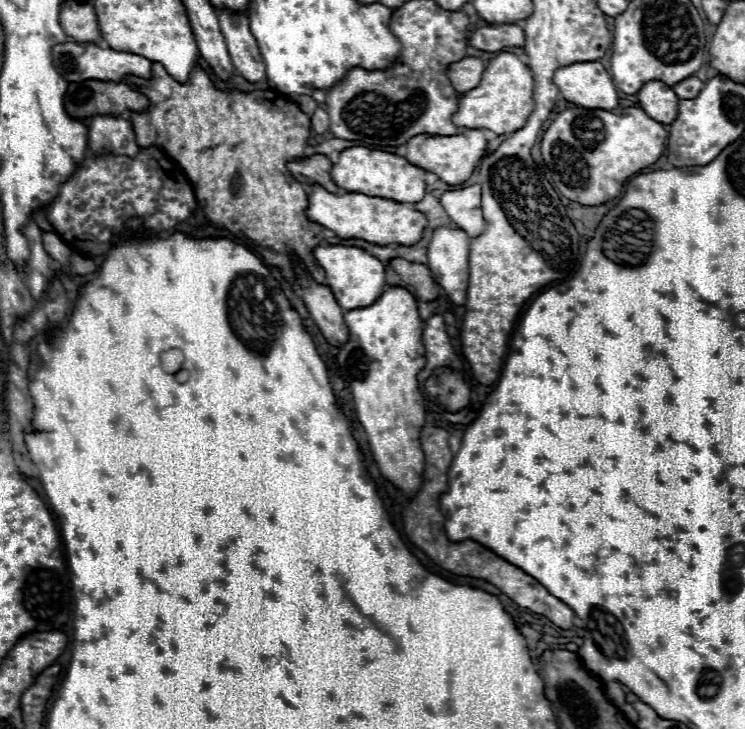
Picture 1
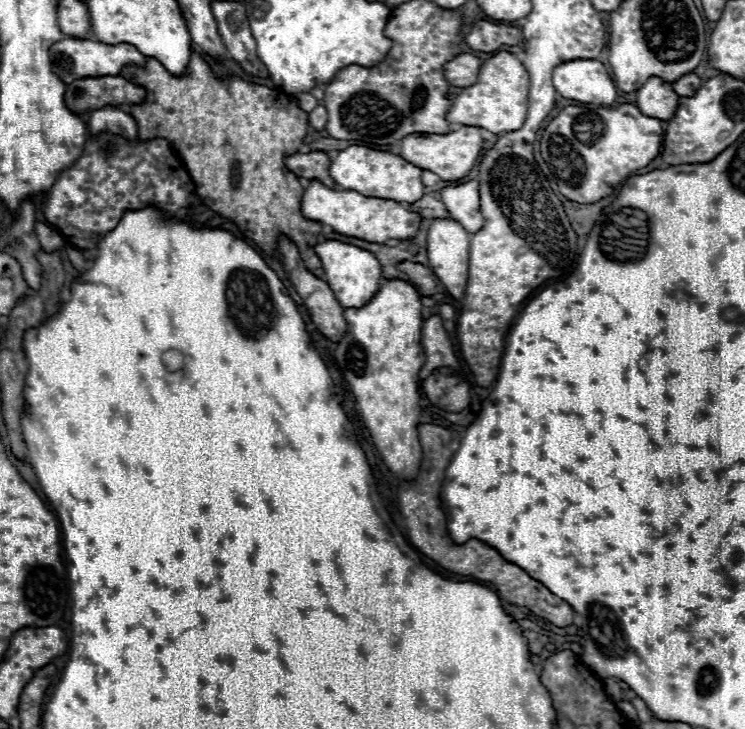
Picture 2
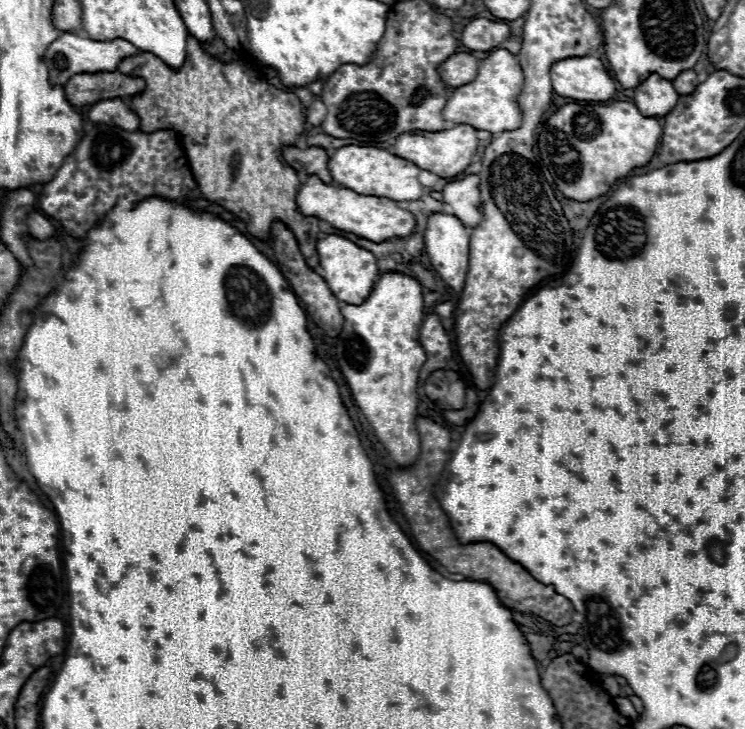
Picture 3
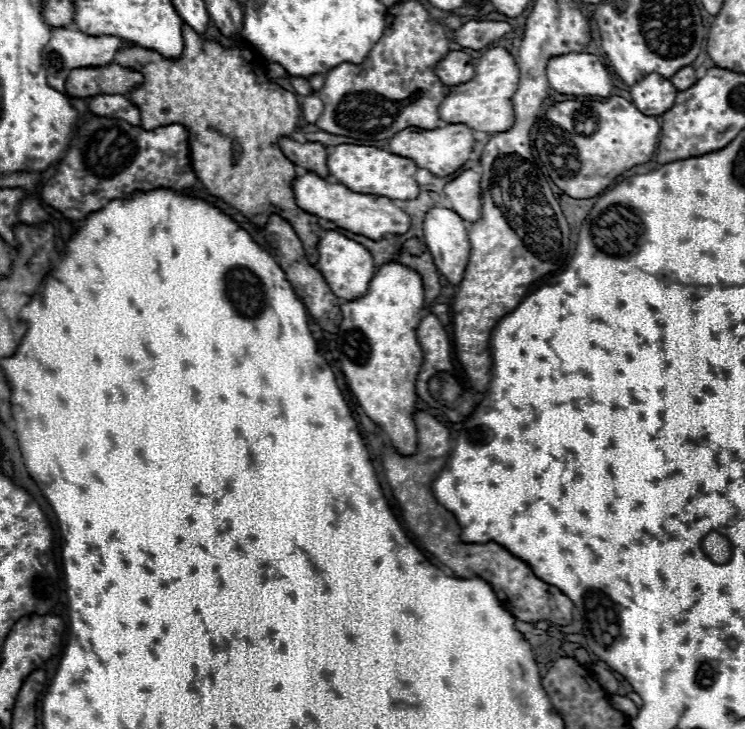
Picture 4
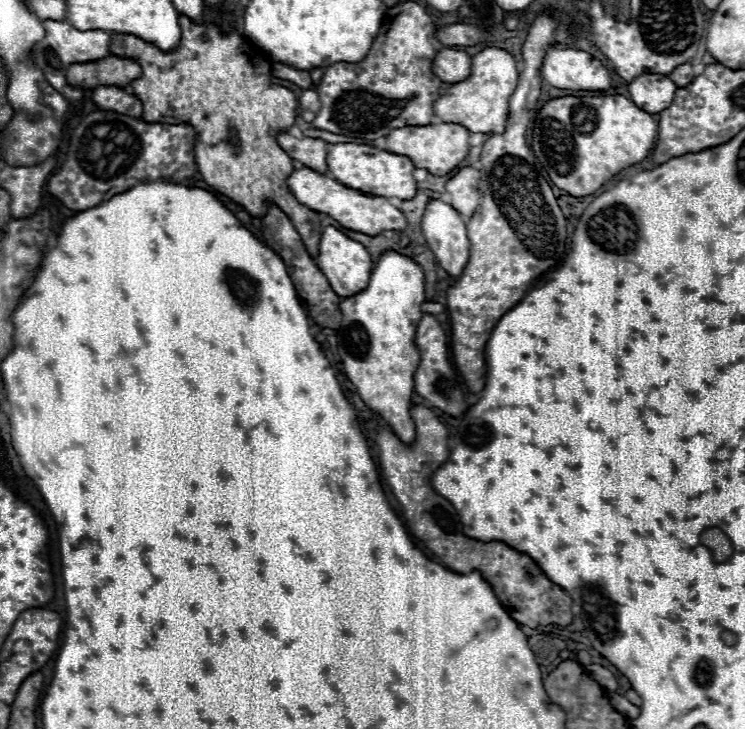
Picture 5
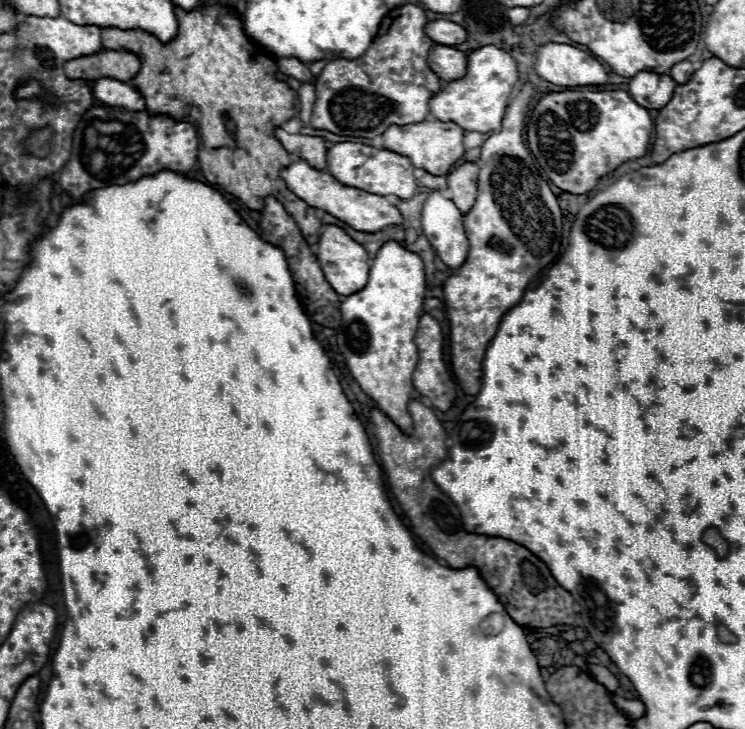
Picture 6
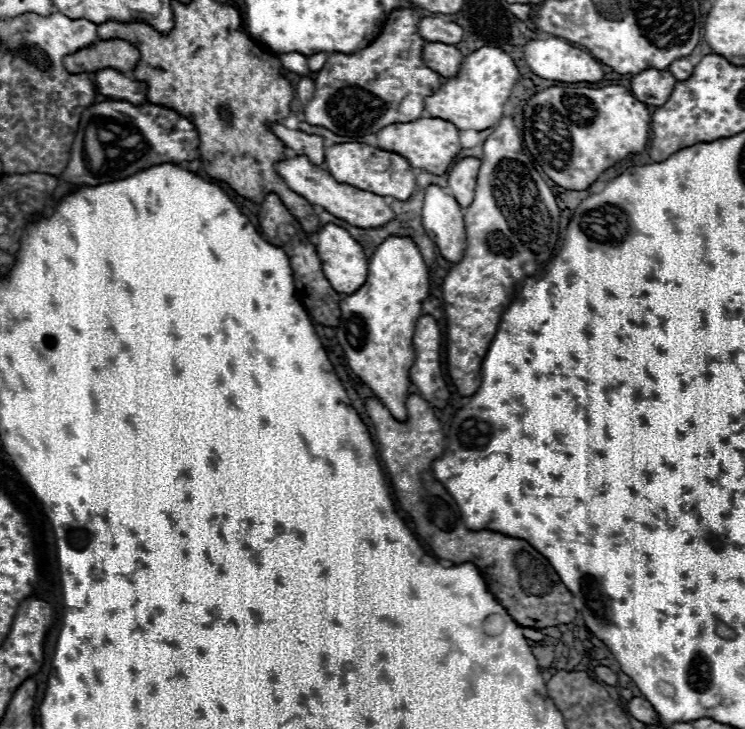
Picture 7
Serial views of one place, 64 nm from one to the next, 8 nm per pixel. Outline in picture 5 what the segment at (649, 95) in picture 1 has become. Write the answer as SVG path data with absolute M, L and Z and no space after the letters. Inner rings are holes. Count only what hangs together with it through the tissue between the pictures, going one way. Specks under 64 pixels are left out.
M640 74L628 84L630 100L648 114L658 114L670 106L678 86L664 74Z

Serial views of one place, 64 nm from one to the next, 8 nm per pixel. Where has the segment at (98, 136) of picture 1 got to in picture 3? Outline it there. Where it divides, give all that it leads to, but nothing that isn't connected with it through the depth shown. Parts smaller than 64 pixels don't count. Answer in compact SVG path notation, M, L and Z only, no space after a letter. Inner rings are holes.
M112 98L112 100L102 100L102 102L96 102L88 108L88 116L92 122L100 124L114 124L114 126L120 126L124 130L138 130L140 126L140 118L124 104L122 98Z

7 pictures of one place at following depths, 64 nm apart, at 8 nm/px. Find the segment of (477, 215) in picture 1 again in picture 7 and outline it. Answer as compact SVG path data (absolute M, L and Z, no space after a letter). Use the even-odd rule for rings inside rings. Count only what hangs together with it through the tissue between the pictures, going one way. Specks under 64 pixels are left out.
M464 158L458 160L450 172L448 172L448 186L452 196L456 198L456 202L466 208L470 206L472 198L474 198L474 188L476 188L476 176L480 170L480 160L478 158Z

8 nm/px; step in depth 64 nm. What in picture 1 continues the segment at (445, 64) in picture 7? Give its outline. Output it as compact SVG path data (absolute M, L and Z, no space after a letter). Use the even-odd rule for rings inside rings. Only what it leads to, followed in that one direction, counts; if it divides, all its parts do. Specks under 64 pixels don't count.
M466 56L460 62L448 66L448 80L458 92L468 92L480 84L484 72L484 62L474 56Z

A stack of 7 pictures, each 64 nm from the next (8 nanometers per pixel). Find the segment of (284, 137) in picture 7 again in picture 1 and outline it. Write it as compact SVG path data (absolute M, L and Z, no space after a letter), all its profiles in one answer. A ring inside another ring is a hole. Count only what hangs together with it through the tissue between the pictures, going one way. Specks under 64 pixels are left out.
M314 154L310 158L302 158L302 160L292 160L286 164L290 174L298 180L298 182L304 182L304 184L320 184L324 186L328 192L334 192L334 194L342 194L344 190L340 186L336 186L330 178L330 168L332 168L332 162L328 160L328 156L322 156L322 154Z

